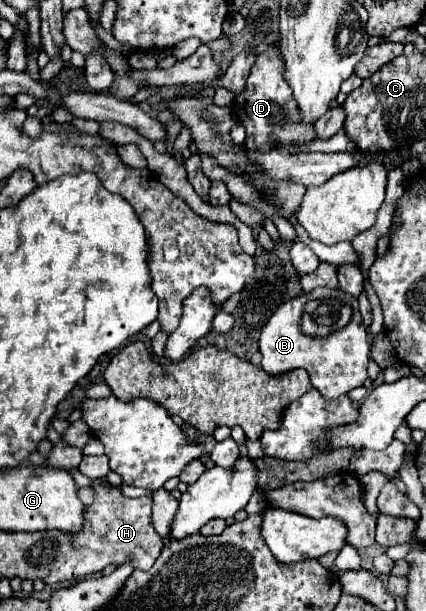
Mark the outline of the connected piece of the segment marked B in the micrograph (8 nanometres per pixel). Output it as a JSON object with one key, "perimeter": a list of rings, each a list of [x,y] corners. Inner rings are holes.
{"perimeter":[[[318,288],[310,294],[302,294],[298,298],[292,298],[284,302],[268,320],[268,324],[262,328],[260,334],[260,354],[262,354],[262,370],[266,374],[280,376],[284,372],[304,368],[310,376],[312,386],[322,394],[322,398],[332,400],[342,394],[348,394],[350,390],[358,388],[364,384],[368,378],[368,354],[370,354],[370,342],[368,334],[362,326],[360,310],[358,310],[358,300],[354,296],[342,292],[342,290],[330,290],[330,288]],[[310,300],[318,300],[324,304],[334,304],[334,308],[344,308],[348,306],[352,310],[350,320],[342,326],[332,330],[328,336],[308,336],[302,332],[302,314],[304,306]]]}

